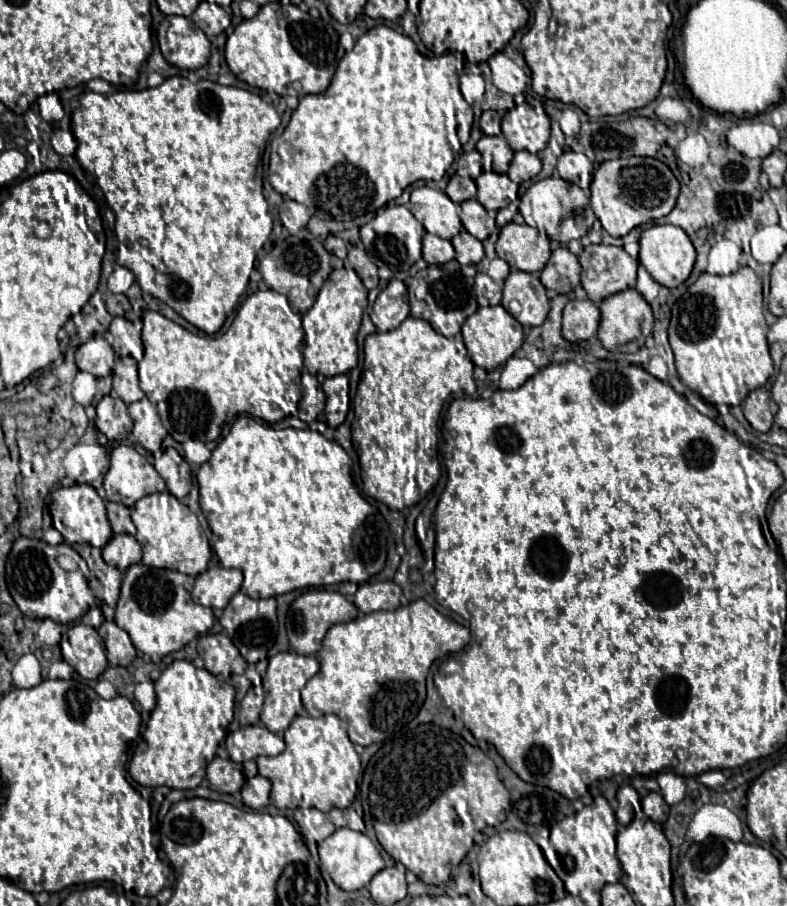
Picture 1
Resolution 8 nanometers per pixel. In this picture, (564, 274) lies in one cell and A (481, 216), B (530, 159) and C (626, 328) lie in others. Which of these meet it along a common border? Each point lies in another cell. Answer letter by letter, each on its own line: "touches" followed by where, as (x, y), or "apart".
A: apart
B: apart
C: apart

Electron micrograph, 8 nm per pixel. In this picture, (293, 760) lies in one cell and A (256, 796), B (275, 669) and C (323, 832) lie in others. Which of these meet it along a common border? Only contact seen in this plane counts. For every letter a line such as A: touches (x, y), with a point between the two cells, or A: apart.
A: touches (266, 778)
B: touches (289, 724)
C: touches (310, 807)

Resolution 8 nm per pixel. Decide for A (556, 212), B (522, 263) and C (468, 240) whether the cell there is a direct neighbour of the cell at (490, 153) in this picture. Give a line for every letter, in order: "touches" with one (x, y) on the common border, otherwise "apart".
A: apart
B: apart
C: apart

